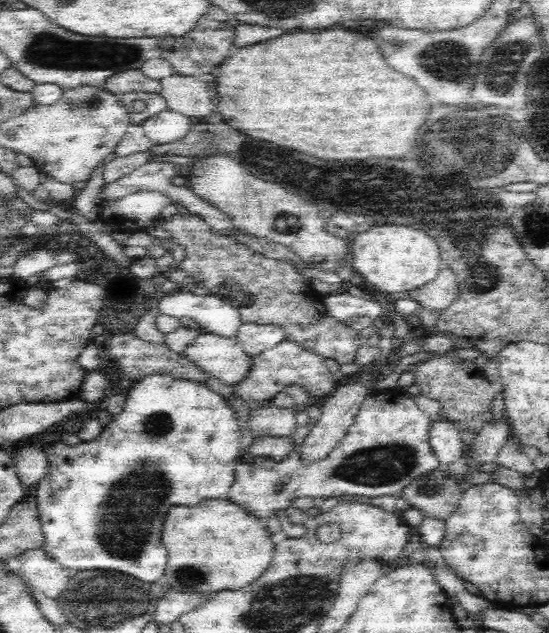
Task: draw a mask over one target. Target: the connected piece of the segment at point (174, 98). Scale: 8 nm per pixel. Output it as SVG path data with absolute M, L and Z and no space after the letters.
M171 75L160 80L160 95L165 99L167 108L173 112L191 117L195 121L211 115L211 95L208 82L197 77Z

